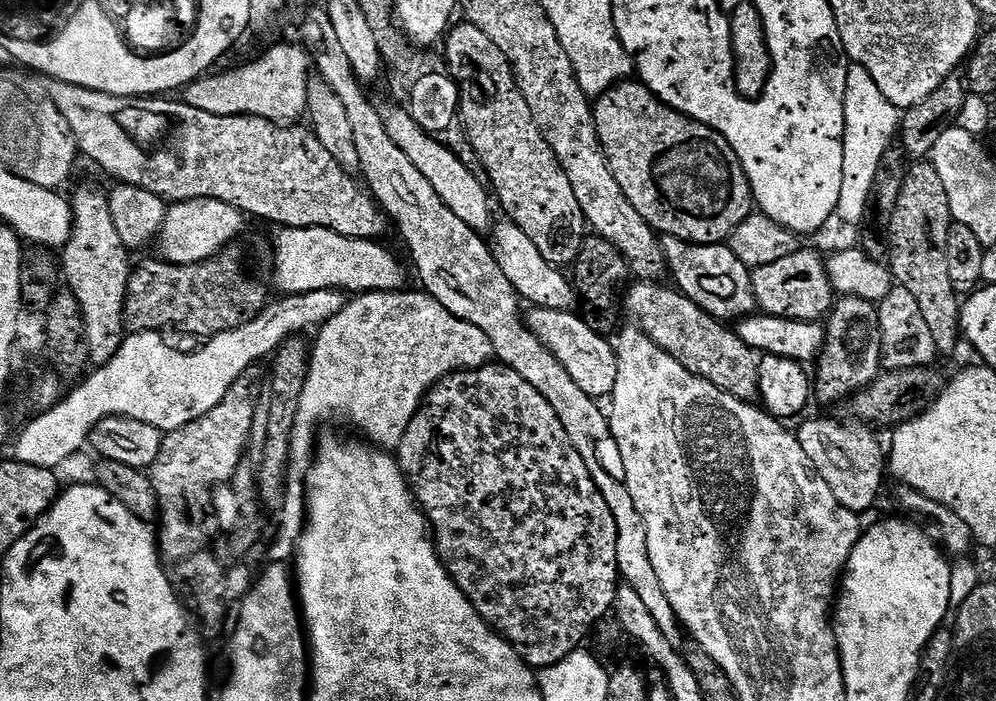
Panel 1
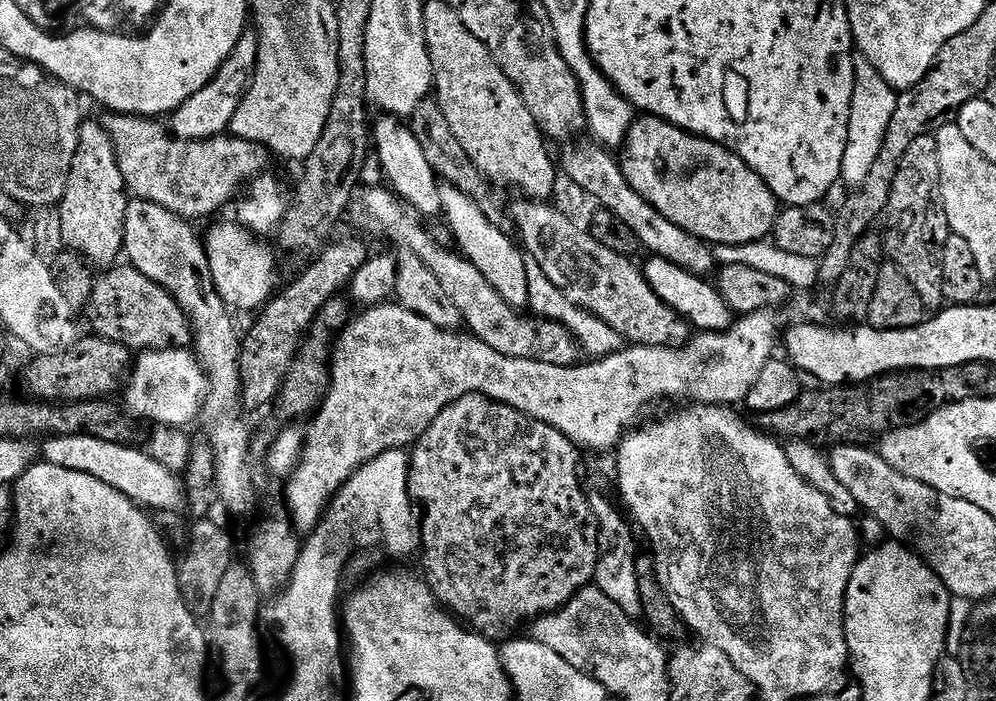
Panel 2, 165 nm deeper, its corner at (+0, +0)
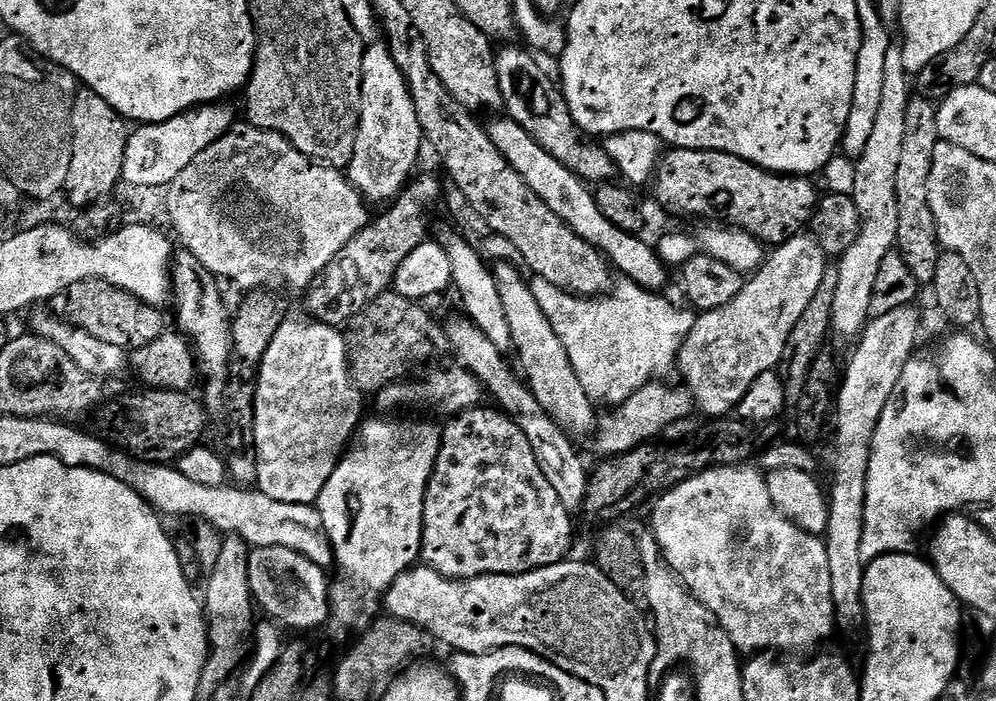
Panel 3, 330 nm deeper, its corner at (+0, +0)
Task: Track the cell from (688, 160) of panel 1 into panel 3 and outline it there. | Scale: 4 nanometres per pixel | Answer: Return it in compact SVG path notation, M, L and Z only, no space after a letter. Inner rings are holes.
M669 147L658 161L654 177L656 200L676 216L701 216L704 222L723 222L746 230L765 246L784 244L811 225L822 195L807 176L767 172L725 152Z

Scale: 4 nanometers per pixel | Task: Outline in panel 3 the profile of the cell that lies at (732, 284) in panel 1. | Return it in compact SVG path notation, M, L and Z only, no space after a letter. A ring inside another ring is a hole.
M512 46L501 47L504 49L495 53L498 86L504 99L503 111L508 111L505 112L507 119L518 122L518 126L522 126L522 130L526 130L526 134L530 134L530 138L534 138L534 142L538 142L538 146L546 150L546 154L558 158L562 166L575 172L589 185L599 186L615 181L618 173L610 154L606 154L606 150L599 143L585 142L582 139L582 133L570 114L568 103L564 101L564 93L559 83L553 77L551 80L540 69L539 62L535 60L537 57L531 51L523 47L508 47Z

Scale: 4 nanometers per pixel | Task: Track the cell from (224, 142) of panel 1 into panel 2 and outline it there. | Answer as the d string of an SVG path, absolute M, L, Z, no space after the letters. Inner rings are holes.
M108 114L102 123L110 134L114 144L114 154L118 158L118 170L122 170L122 178L129 193L137 200L149 200L174 214L184 217L189 222L197 222L203 216L212 216L224 207L231 205L241 195L242 186L267 173L270 153L267 148L254 142L246 142L242 138L225 134L209 140L179 140L164 128L159 119L146 116L125 116Z

